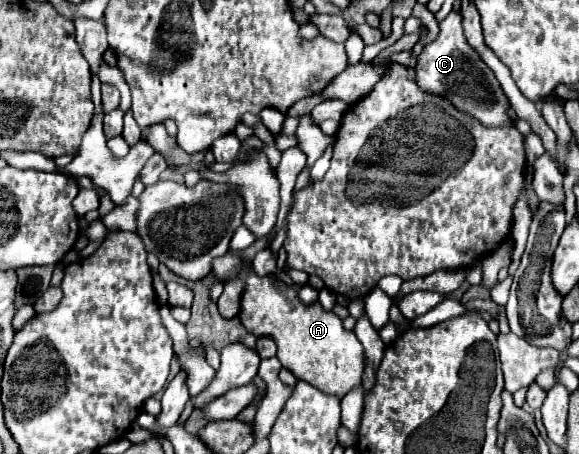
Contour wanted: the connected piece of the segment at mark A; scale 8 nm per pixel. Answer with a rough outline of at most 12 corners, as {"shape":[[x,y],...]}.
{"shape":[[234,250],[212,260],[244,282],[240,322],[324,394],[362,384],[364,348],[334,312],[256,276]]}

